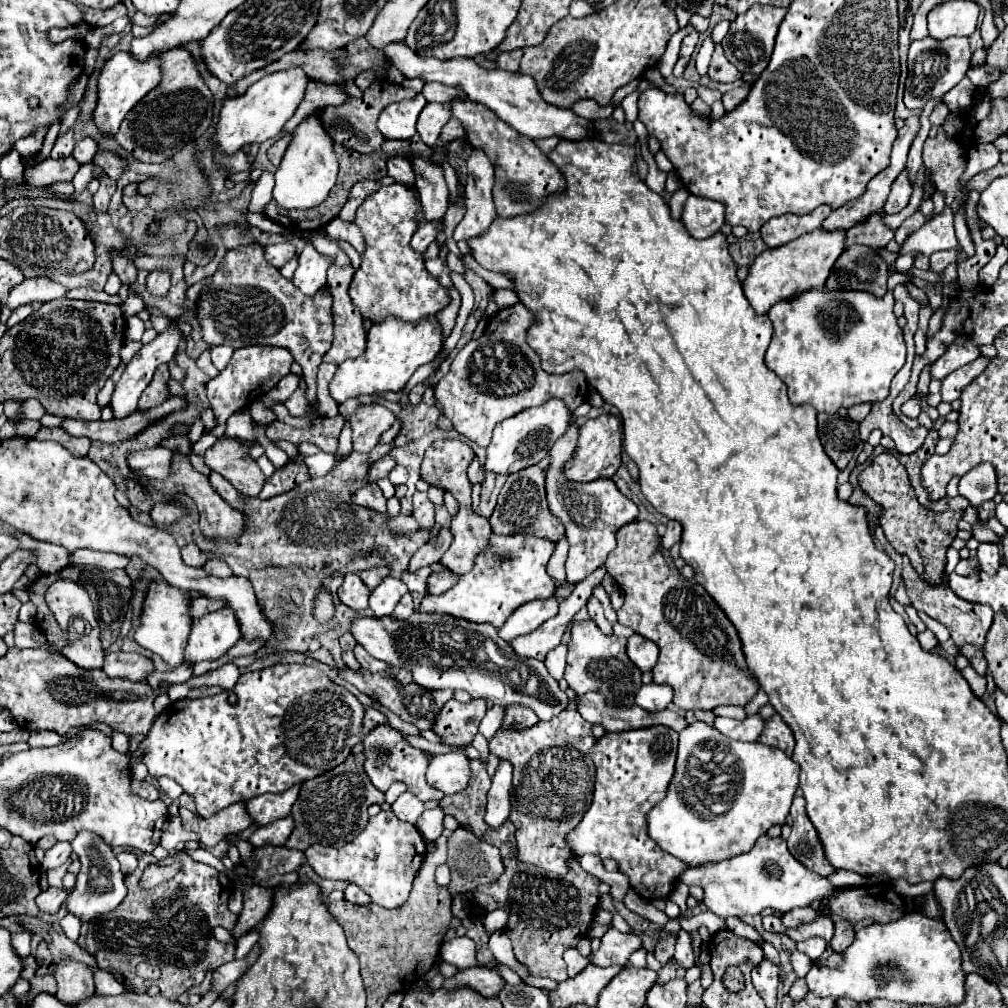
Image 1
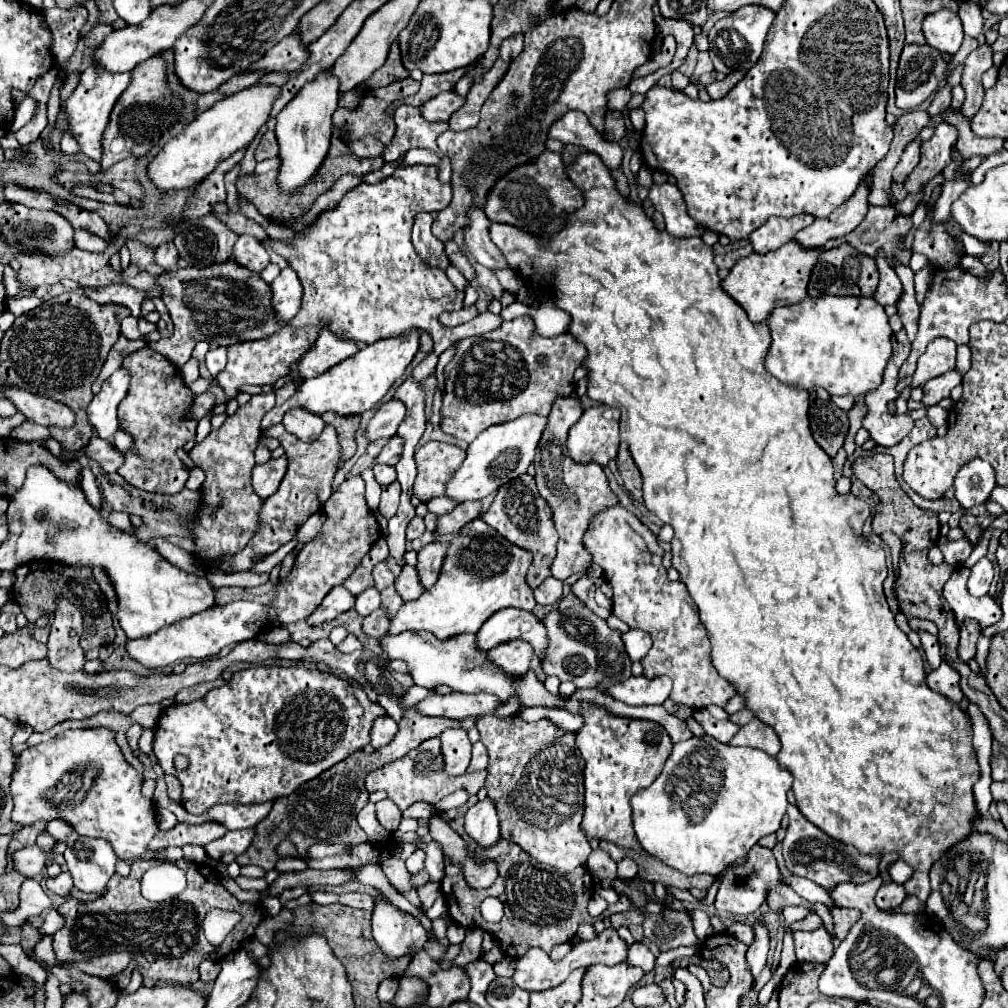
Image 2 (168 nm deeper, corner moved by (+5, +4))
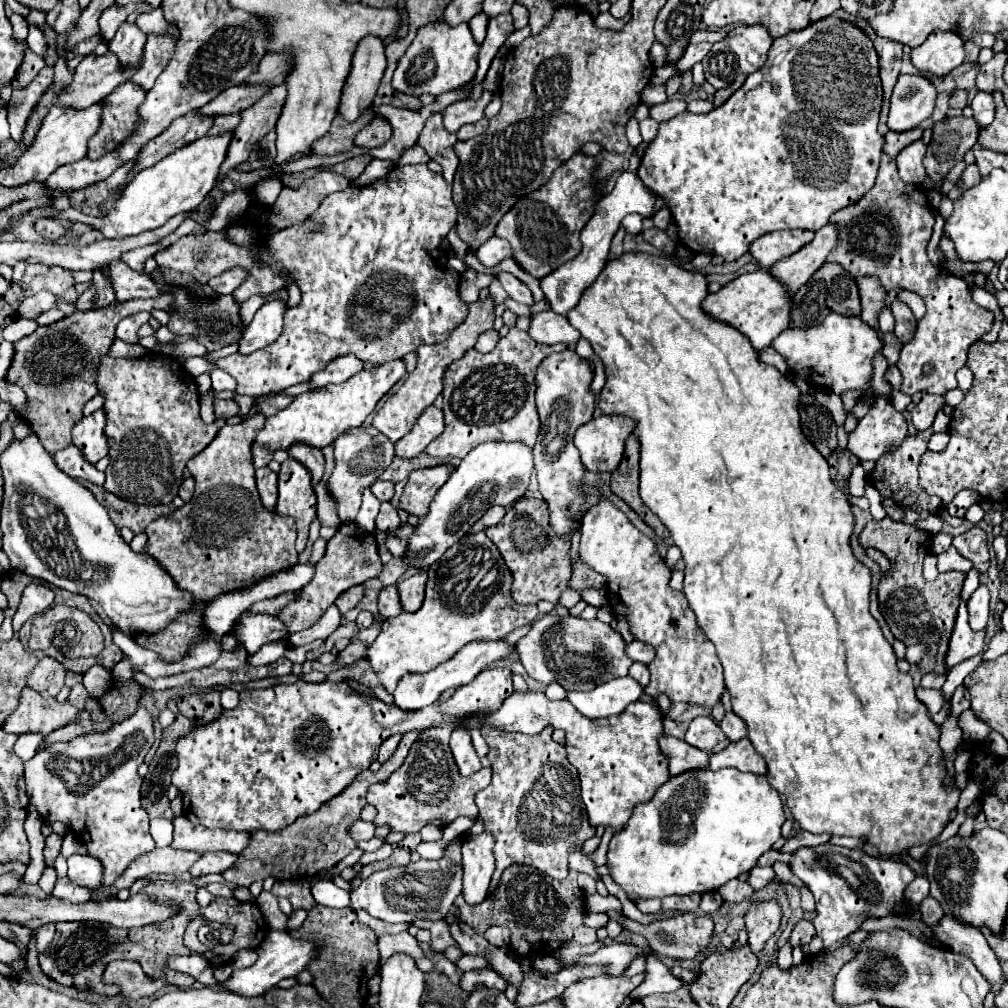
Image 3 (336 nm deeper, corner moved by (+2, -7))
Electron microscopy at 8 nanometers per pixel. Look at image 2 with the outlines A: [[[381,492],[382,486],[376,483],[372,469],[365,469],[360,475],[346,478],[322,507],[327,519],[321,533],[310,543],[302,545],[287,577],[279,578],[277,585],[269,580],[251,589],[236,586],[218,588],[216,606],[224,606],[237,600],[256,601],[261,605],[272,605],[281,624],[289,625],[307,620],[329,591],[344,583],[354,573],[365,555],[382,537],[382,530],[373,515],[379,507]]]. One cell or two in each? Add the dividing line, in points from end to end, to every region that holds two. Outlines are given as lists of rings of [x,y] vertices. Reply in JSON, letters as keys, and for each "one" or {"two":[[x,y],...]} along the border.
{"A":{"two":[[360,475],[364,483],[364,501],[373,513]]}}

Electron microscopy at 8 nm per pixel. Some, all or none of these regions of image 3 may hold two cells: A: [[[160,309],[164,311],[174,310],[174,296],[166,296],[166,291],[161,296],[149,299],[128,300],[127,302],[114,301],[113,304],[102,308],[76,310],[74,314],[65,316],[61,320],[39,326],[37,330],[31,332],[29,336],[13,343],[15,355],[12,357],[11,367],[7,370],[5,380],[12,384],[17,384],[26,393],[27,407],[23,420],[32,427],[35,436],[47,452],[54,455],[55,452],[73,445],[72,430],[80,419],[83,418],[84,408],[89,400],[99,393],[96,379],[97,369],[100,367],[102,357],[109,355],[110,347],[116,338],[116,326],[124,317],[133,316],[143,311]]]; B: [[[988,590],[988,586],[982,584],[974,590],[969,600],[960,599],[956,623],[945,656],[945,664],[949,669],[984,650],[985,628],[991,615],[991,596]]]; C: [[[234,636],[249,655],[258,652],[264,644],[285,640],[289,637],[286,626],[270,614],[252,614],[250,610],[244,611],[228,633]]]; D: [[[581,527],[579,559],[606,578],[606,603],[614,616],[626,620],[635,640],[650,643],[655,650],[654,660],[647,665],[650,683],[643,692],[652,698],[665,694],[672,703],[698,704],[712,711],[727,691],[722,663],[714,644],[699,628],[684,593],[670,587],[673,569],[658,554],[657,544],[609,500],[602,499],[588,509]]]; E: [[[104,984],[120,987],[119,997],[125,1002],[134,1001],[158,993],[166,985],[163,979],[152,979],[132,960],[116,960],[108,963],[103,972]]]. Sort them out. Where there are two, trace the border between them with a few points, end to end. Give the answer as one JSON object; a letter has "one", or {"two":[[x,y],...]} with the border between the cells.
{"A":"one","B":{"two":[[967,601],[966,609],[969,626],[973,630],[985,629]]},"C":"one","D":"one","E":"one"}

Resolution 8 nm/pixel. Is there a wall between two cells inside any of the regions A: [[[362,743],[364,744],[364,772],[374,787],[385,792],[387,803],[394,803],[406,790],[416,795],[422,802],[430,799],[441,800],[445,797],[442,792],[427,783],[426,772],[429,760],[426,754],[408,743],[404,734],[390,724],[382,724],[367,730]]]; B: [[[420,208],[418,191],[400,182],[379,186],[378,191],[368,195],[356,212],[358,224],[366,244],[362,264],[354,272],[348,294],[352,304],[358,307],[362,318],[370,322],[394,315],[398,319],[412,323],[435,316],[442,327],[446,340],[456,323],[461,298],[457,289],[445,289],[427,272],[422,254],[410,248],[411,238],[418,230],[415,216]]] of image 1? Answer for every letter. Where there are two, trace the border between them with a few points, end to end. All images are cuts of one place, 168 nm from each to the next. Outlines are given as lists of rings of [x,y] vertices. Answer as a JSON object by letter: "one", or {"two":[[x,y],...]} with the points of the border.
{"A":{"two":[[407,789],[401,781],[395,781],[384,791]]},"B":{"two":[[449,290],[450,299],[447,305],[435,316]]}}

